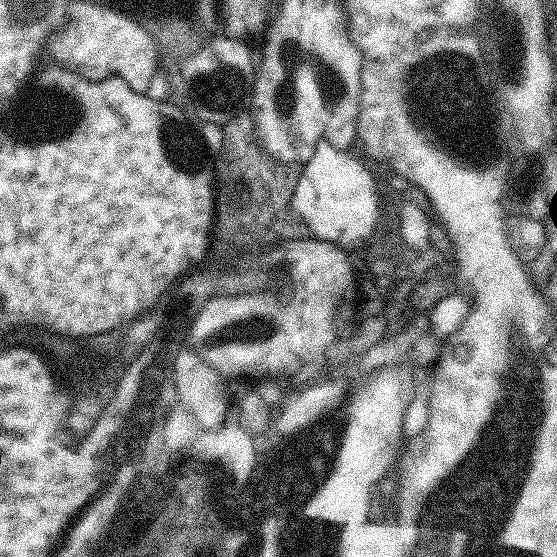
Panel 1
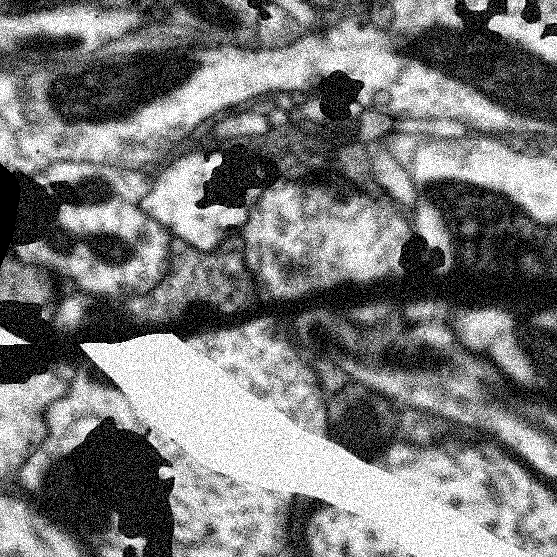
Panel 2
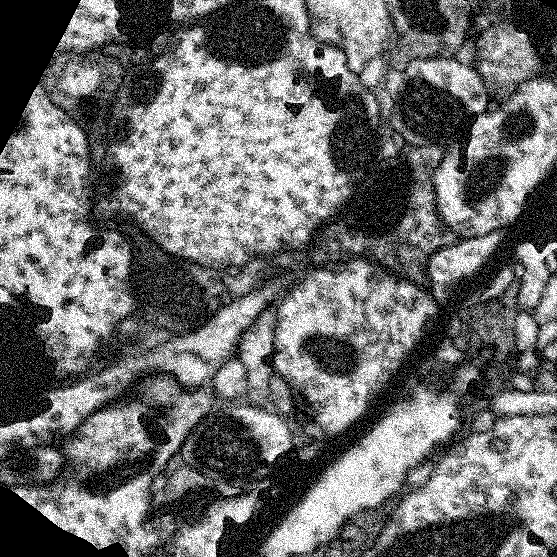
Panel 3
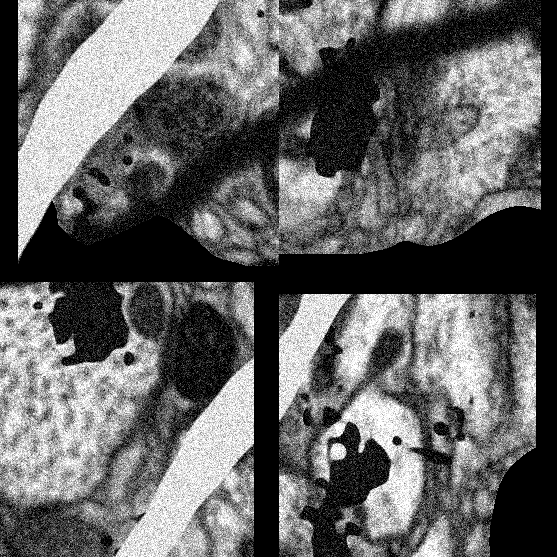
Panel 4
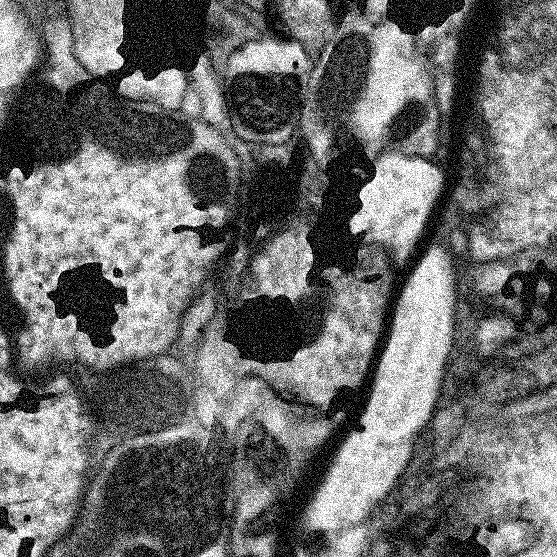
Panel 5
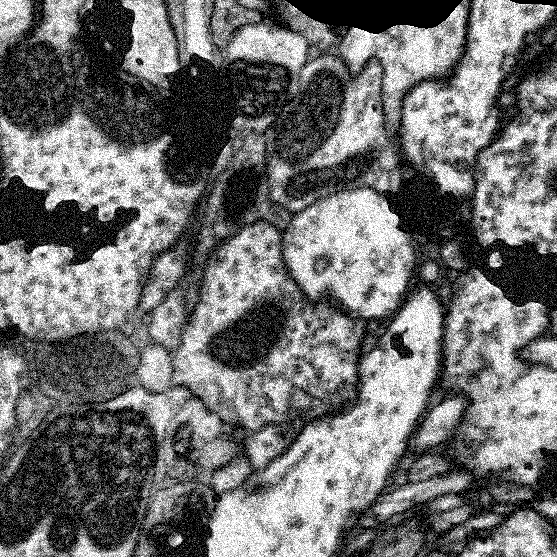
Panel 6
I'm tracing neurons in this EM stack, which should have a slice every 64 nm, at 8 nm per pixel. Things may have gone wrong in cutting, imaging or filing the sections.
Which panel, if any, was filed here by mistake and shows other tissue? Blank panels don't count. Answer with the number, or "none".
none

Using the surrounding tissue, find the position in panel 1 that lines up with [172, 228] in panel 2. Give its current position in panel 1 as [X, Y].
[305, 173]

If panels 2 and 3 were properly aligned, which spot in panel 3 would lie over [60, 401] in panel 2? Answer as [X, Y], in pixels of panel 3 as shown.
[344, 59]

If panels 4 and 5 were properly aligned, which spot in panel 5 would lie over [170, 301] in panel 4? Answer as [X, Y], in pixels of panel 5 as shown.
[236, 165]

